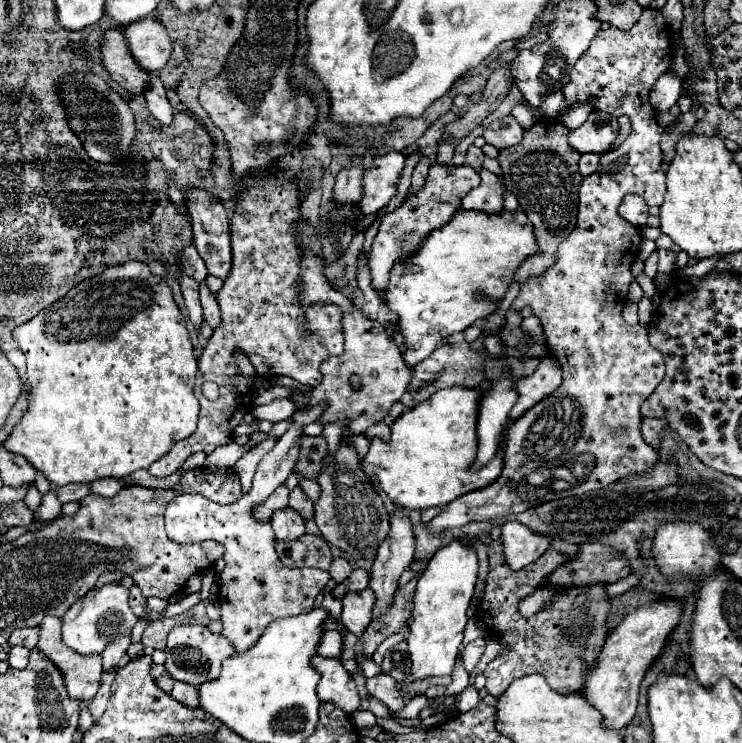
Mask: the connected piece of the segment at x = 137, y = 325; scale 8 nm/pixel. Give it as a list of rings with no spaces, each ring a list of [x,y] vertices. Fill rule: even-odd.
[[[130,260],[126,264],[110,266],[102,274],[76,284],[64,298],[56,300],[52,306],[42,310],[38,316],[34,316],[32,320],[18,326],[18,342],[20,342],[20,350],[26,356],[26,380],[32,386],[30,410],[26,412],[22,422],[12,430],[12,434],[8,436],[4,446],[14,454],[22,454],[54,486],[66,486],[70,482],[90,484],[104,476],[124,478],[140,468],[148,468],[152,462],[156,462],[160,456],[164,456],[172,448],[174,440],[176,442],[184,440],[196,432],[196,422],[198,422],[198,412],[200,412],[200,404],[194,396],[198,362],[194,358],[194,348],[192,348],[192,342],[188,336],[186,318],[182,316],[180,308],[176,306],[176,302],[172,298],[172,290],[164,282],[164,278],[154,276],[144,262]]]

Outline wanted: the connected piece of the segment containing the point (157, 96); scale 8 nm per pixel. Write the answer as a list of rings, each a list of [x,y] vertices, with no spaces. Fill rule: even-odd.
[[[152,76],[150,88],[144,92],[144,98],[146,98],[146,102],[148,102],[148,108],[150,108],[152,116],[154,116],[158,122],[170,126],[172,120],[174,120],[174,108],[170,106],[170,102],[168,102],[168,98],[166,98],[166,88],[162,86],[162,82],[160,82],[158,76]]]

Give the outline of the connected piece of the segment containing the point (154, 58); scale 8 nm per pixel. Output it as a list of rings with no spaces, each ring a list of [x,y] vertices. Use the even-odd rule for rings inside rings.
[[[142,18],[138,22],[132,22],[124,30],[124,34],[128,38],[132,56],[136,58],[138,64],[142,64],[142,68],[158,72],[170,60],[172,40],[158,20]]]

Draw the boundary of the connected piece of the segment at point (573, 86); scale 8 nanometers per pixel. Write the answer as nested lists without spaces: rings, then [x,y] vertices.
[[[644,8],[642,16],[638,18],[638,22],[634,24],[634,28],[630,28],[628,32],[616,32],[616,28],[608,28],[608,30],[600,30],[596,34],[596,38],[592,40],[590,48],[582,54],[582,58],[572,66],[570,70],[570,82],[564,86],[562,94],[566,98],[566,104],[568,106],[576,106],[576,104],[584,104],[584,102],[590,102],[596,110],[604,110],[612,116],[628,116],[630,118],[630,124],[632,124],[632,130],[630,130],[630,136],[614,150],[602,154],[600,158],[600,172],[592,174],[592,176],[586,176],[582,180],[582,188],[580,188],[580,206],[578,206],[578,224],[576,228],[572,230],[572,234],[560,244],[558,248],[558,260],[556,264],[552,266],[552,270],[548,270],[544,276],[540,278],[530,278],[526,284],[520,286],[520,294],[518,298],[512,302],[512,308],[518,308],[522,310],[524,306],[532,306],[534,314],[540,318],[542,322],[542,334],[546,338],[546,344],[548,344],[548,350],[550,354],[560,362],[562,366],[562,374],[564,374],[564,380],[560,384],[560,388],[556,392],[552,392],[548,398],[544,398],[542,402],[538,402],[534,408],[530,408],[530,412],[526,412],[522,418],[518,418],[510,428],[508,428],[508,434],[506,434],[506,458],[504,458],[504,470],[500,474],[500,478],[486,486],[486,488],[480,488],[480,490],[474,490],[474,492],[468,492],[456,500],[452,500],[450,504],[446,504],[442,508],[442,512],[432,520],[428,522],[428,530],[432,532],[444,532],[444,530],[452,530],[452,528],[460,528],[472,520],[498,520],[498,518],[506,518],[510,514],[520,514],[520,512],[526,512],[528,508],[534,508],[542,502],[550,502],[550,500],[558,500],[558,498],[568,498],[568,496],[580,496],[580,494],[588,494],[592,490],[598,490],[598,488],[606,488],[608,484],[620,480],[620,478],[626,478],[626,476],[632,476],[632,474],[646,474],[650,468],[654,468],[660,458],[658,454],[644,442],[642,434],[640,434],[640,406],[642,402],[656,390],[656,386],[660,384],[660,380],[664,378],[664,356],[648,342],[648,328],[634,328],[630,324],[624,322],[624,318],[620,316],[622,314],[622,306],[624,306],[624,300],[628,298],[628,286],[630,282],[634,280],[632,272],[630,272],[630,264],[636,260],[636,254],[638,254],[638,248],[642,244],[642,234],[638,228],[634,228],[632,224],[628,224],[626,220],[622,220],[616,212],[616,208],[620,206],[622,198],[626,194],[640,194],[643,196],[646,203],[649,206],[660,207],[664,201],[664,195],[666,193],[666,174],[664,168],[662,168],[662,154],[660,154],[660,136],[664,132],[664,128],[656,122],[656,112],[648,100],[650,96],[650,90],[652,86],[656,84],[656,80],[670,70],[670,64],[672,64],[672,50],[670,50],[670,38],[668,38],[668,32],[666,32],[666,20],[662,18],[662,12],[660,10],[652,10],[652,8]]]

